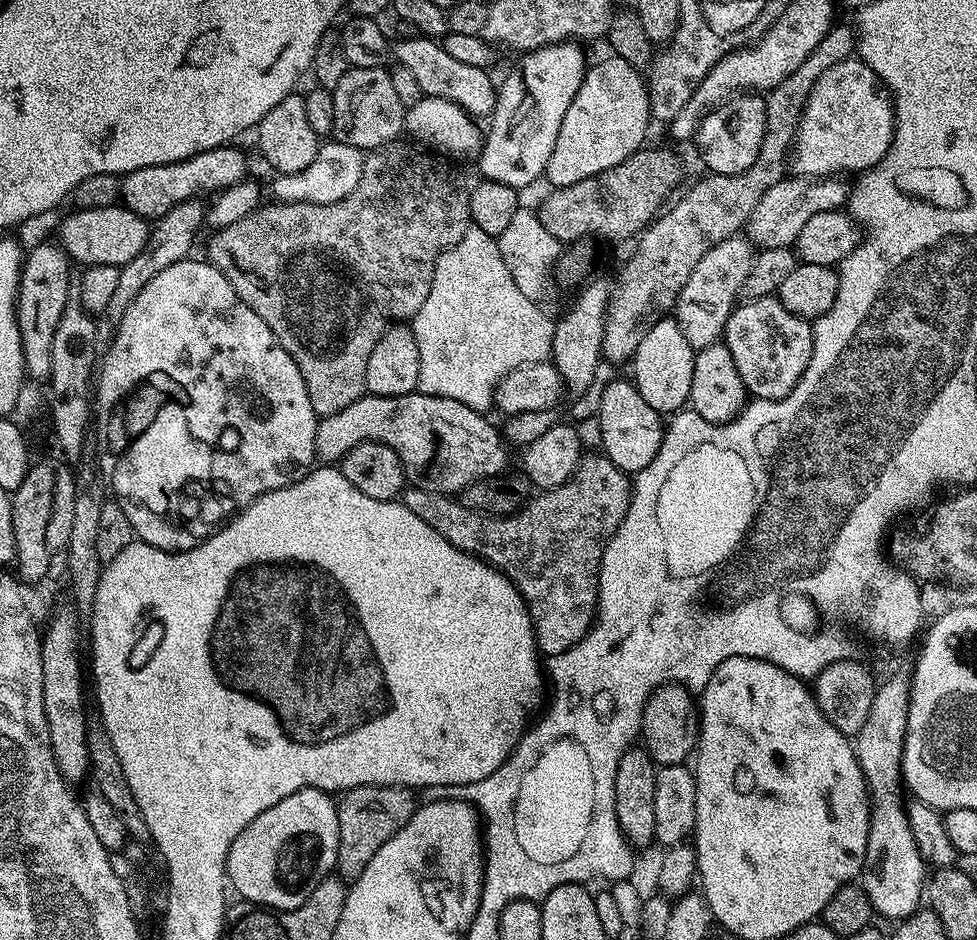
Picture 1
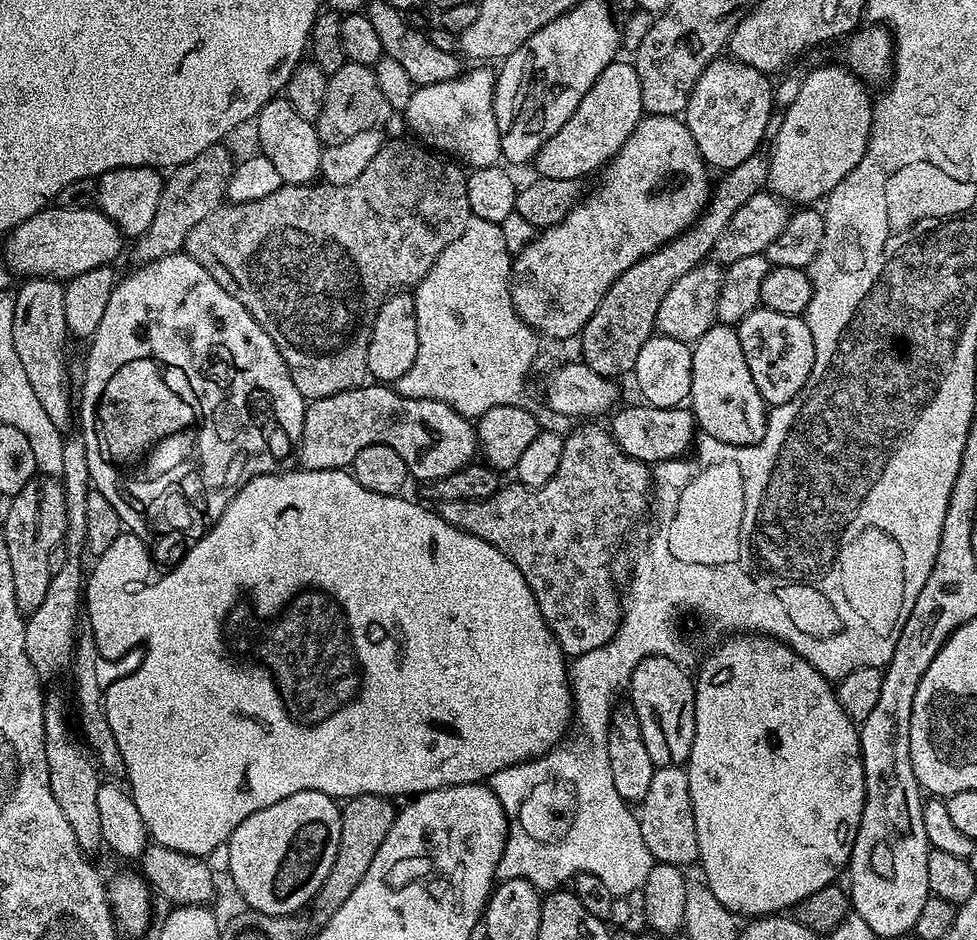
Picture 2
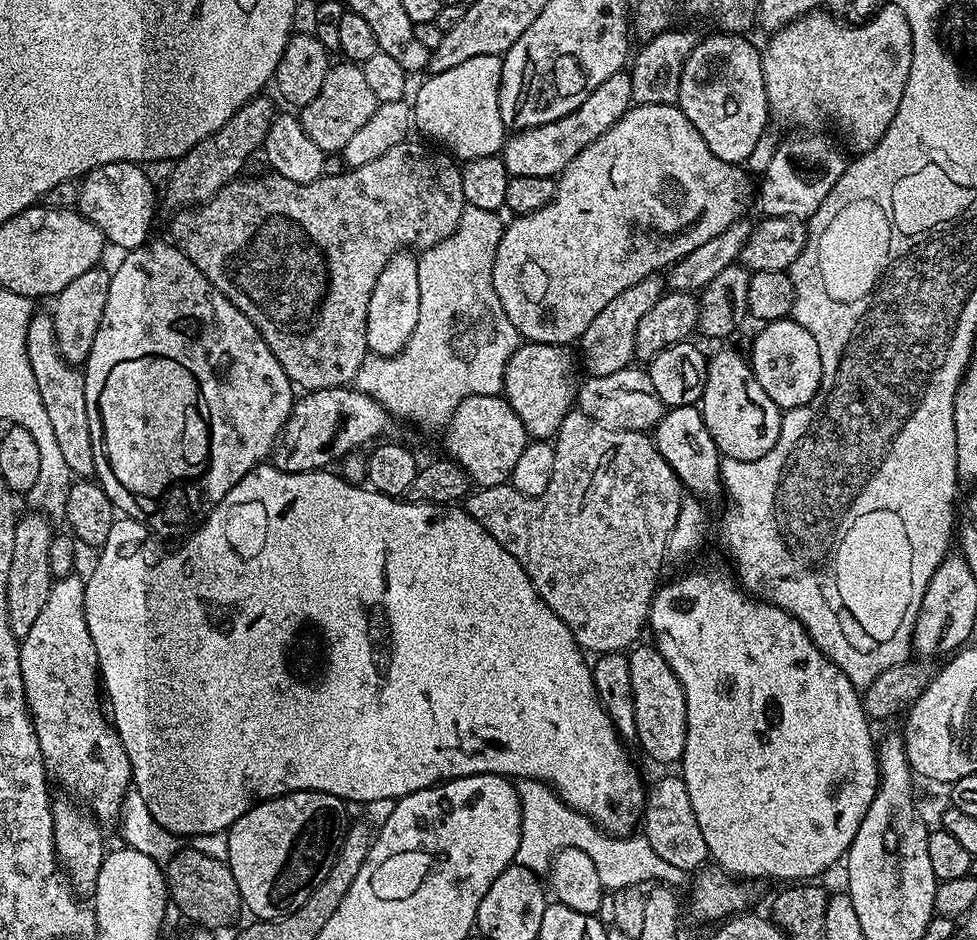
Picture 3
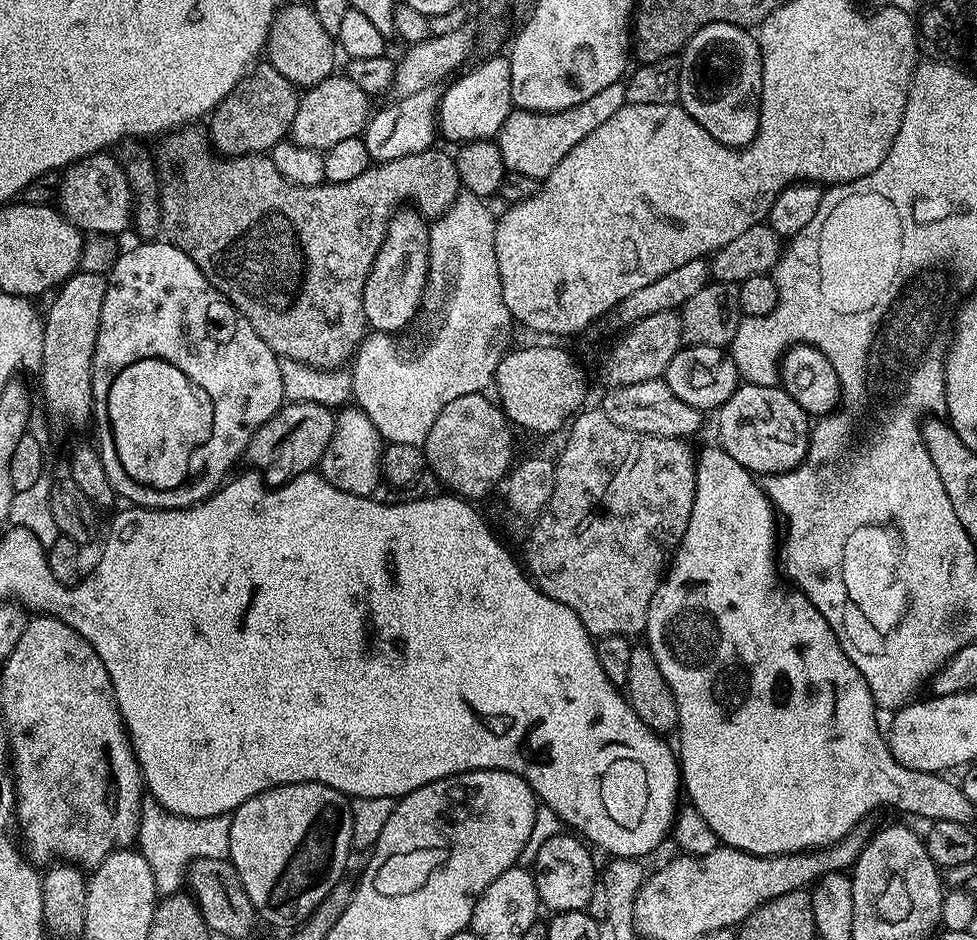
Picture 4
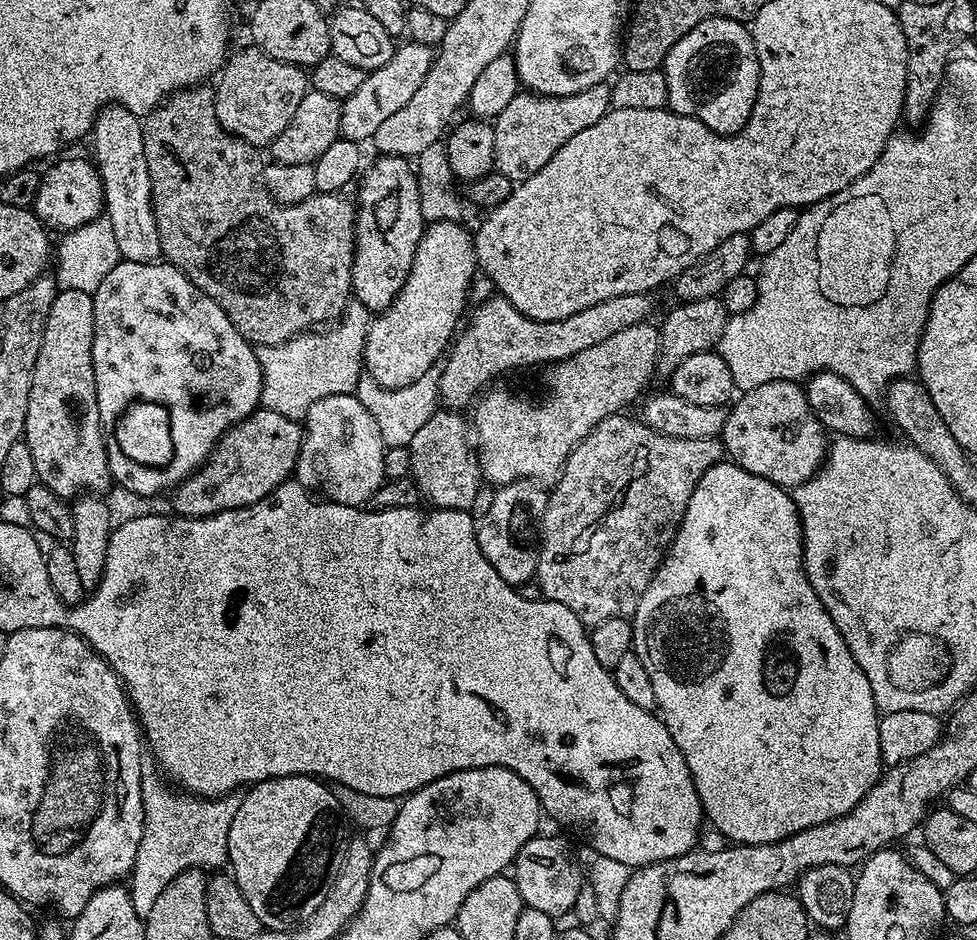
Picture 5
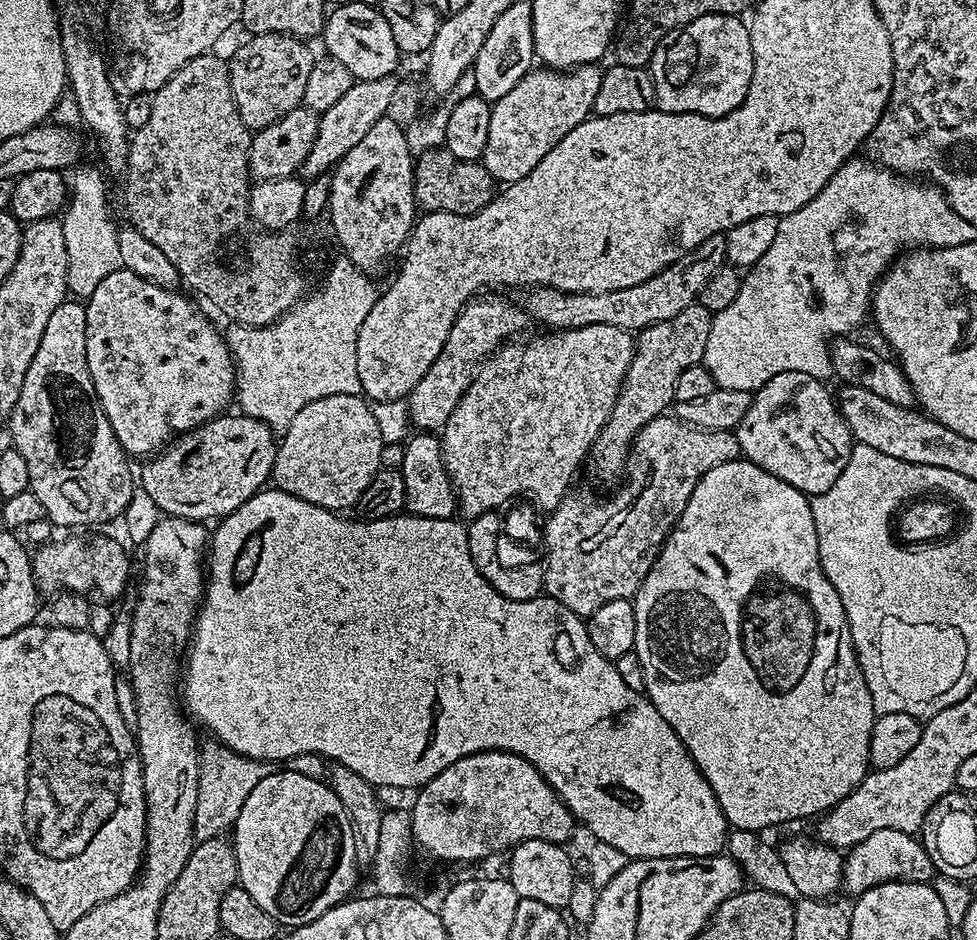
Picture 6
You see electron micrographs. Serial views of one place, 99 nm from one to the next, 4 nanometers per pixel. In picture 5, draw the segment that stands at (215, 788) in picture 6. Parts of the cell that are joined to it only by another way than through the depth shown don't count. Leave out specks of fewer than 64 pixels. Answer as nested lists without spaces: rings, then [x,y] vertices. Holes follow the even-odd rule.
[[[142,748],[139,752],[139,789],[142,790],[143,830],[130,873],[132,909],[141,918],[150,914],[154,898],[158,898],[169,882],[178,878],[178,874],[191,868],[224,866],[227,863],[230,827],[242,799],[236,792],[209,798],[186,794],[174,796],[167,783],[160,783],[161,774],[156,755],[151,749]]]

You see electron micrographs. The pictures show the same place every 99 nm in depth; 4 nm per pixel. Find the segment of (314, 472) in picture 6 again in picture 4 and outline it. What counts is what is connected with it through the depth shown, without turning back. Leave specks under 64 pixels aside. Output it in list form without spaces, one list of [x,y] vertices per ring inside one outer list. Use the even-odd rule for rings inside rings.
[[[344,406],[335,413],[332,437],[320,458],[318,465],[319,475],[324,477],[330,486],[355,496],[371,497],[376,483],[381,483],[380,454],[382,441],[380,435],[374,430],[370,418],[361,408]]]

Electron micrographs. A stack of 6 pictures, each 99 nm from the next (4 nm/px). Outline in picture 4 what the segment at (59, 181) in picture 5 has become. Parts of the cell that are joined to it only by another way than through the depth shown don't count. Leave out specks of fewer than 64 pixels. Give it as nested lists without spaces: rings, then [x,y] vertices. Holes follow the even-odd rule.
[[[107,151],[82,158],[63,169],[60,176],[58,211],[84,234],[116,238],[119,232],[129,231],[132,224],[134,197],[128,179],[115,155]]]

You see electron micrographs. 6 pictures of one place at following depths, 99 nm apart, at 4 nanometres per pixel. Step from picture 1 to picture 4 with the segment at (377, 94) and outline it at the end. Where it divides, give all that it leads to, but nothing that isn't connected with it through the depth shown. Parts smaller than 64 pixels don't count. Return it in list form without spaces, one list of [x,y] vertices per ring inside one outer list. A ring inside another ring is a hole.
[[[346,74],[327,76],[323,82],[315,84],[300,96],[300,105],[294,114],[290,139],[292,143],[302,148],[312,148],[315,152],[323,153],[334,146],[335,143],[345,141],[346,138],[359,137],[364,131],[364,125],[370,119],[370,107],[368,108],[368,104],[370,104],[370,97]]]

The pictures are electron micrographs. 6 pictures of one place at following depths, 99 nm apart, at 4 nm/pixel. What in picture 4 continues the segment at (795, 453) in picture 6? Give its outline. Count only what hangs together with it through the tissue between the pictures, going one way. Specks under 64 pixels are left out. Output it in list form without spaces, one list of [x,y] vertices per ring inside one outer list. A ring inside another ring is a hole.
[[[755,382],[741,383],[730,394],[729,400],[719,407],[718,415],[719,447],[746,471],[753,474],[788,472],[804,460],[810,439],[810,417],[794,398],[784,393],[783,388]]]

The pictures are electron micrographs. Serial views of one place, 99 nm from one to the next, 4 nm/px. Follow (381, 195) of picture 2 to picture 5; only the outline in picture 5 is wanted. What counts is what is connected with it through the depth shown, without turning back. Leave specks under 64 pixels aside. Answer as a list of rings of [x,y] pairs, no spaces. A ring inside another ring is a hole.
[[[193,86],[181,88],[158,105],[153,112],[147,113],[143,121],[144,149],[146,150],[146,162],[152,179],[152,209],[160,235],[160,251],[163,259],[176,268],[180,268],[234,322],[234,326],[253,345],[281,344],[291,338],[299,336],[301,332],[315,329],[317,326],[335,322],[344,315],[345,308],[350,303],[352,291],[352,255],[356,249],[356,205],[351,199],[340,192],[317,192],[298,204],[281,204],[270,194],[270,190],[264,181],[265,161],[260,160],[261,149],[254,144],[247,144],[242,138],[230,134],[218,122],[216,117],[216,98],[211,87]]]

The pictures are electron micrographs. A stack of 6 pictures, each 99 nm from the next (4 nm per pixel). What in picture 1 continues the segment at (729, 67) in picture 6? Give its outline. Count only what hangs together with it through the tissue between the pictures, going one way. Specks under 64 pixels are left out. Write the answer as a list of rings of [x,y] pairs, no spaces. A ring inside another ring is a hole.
[[[737,94],[707,112],[696,127],[694,145],[700,151],[709,173],[718,175],[742,174],[758,158],[766,128],[766,106],[760,94]]]

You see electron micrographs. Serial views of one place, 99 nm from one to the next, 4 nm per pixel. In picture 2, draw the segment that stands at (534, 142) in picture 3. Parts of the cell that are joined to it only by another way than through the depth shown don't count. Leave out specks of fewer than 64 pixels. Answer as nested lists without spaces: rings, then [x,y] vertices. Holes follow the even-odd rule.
[[[617,58],[602,70],[594,86],[586,90],[582,102],[578,102],[578,110],[570,114],[566,126],[540,147],[534,161],[535,175],[580,180],[592,171],[603,169],[616,157],[618,150],[622,150],[626,138],[630,138],[643,115],[642,85],[638,82],[635,63],[628,61],[627,64],[623,58]]]

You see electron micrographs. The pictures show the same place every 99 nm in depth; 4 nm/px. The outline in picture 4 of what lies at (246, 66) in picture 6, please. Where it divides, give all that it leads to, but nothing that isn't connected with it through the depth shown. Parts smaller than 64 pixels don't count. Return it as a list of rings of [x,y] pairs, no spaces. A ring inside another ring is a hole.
[[[271,66],[257,67],[237,84],[233,92],[226,94],[226,98],[210,114],[212,125],[206,128],[206,132],[210,137],[211,147],[224,158],[267,153],[291,133],[294,114],[299,105],[300,96],[297,89],[288,80],[282,78],[282,74],[278,74]]]

